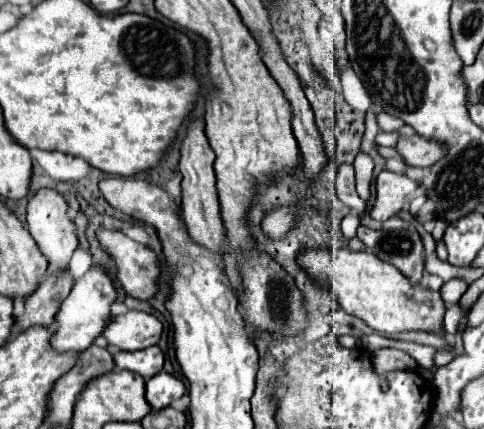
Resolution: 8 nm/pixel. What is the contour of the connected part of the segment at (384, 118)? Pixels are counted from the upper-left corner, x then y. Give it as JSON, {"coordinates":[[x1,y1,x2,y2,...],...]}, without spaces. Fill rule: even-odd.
{"coordinates":[[380,111,380,113,378,113,378,125,380,125,382,131,398,131,404,123,402,123,402,119,392,117,392,115]]}

